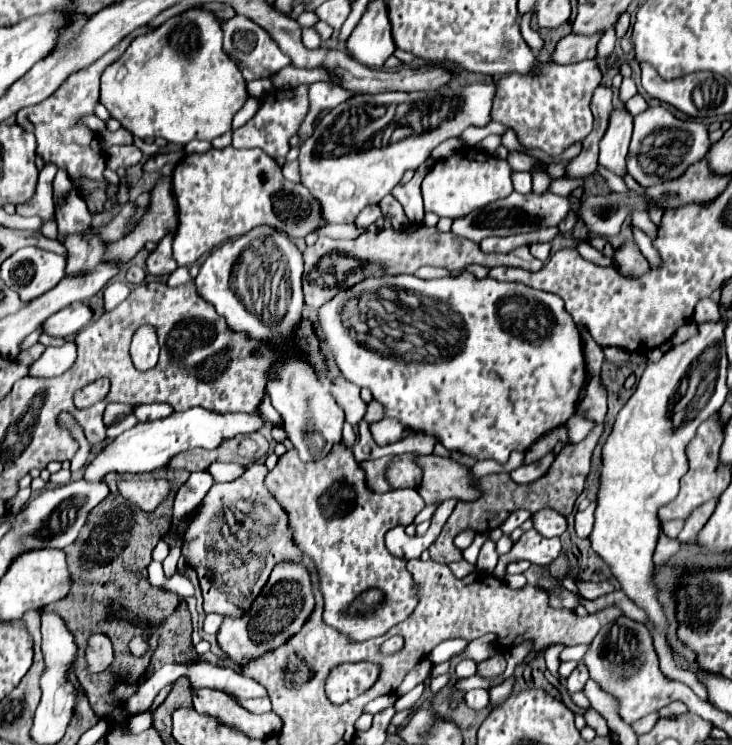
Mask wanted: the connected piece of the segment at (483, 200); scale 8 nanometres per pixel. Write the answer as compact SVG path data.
M466 147L456 151L454 155L440 159L432 165L430 173L422 181L422 197L424 197L424 211L432 211L438 217L456 219L458 215L468 215L474 207L484 207L494 199L502 199L510 195L512 179L510 179L510 165L490 153L484 153L476 147Z

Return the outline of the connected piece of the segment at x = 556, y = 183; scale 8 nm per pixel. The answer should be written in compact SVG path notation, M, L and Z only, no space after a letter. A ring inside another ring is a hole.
M567 177L555 179L549 189L548 192L560 195L560 196L568 196L570 193L576 189L577 187L582 187L584 184L584 179L568 179Z

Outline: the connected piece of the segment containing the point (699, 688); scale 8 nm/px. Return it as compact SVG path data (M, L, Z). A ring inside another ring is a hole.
M654 635L654 647L659 658L661 671L666 673L670 679L687 684L700 699L708 702L708 693L704 684L700 683L694 674L677 667L672 659L672 652L664 649L664 643L656 635Z

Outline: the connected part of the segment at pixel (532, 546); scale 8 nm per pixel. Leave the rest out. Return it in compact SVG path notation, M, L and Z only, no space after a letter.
M530 529L512 545L512 549L506 555L500 557L492 575L498 579L504 579L508 563L520 561L520 559L528 559L534 565L548 565L558 557L558 553L560 553L560 539L558 537L546 539L546 537L538 535L534 529Z

